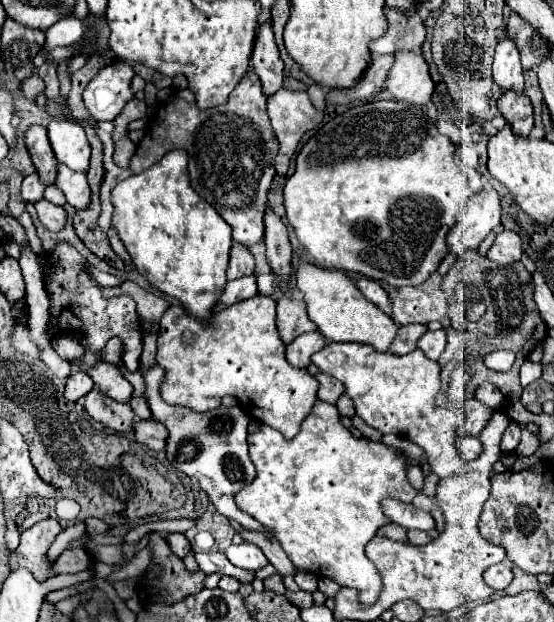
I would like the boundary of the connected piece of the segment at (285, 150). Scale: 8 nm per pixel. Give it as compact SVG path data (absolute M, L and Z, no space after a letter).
M280 88L266 104L270 124L280 142L276 156L276 172L284 176L290 168L290 160L298 148L302 136L322 122L322 112L318 112L306 92L292 92Z

